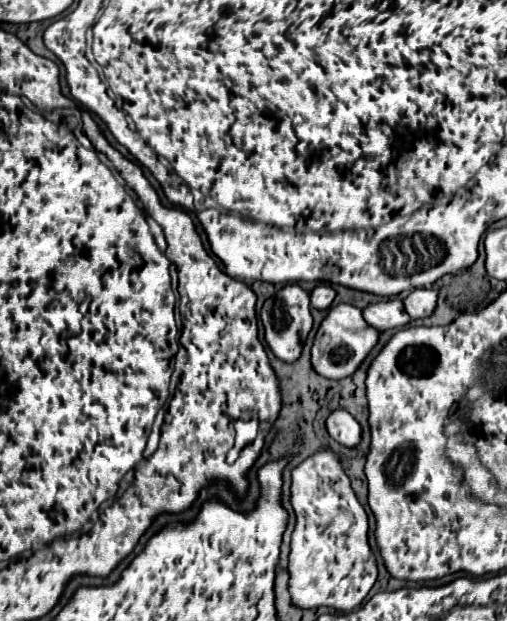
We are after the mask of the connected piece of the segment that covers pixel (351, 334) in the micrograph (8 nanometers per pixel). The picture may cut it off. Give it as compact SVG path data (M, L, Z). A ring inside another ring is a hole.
M336 305L328 311L314 337L314 345L310 349L310 363L314 371L318 371L318 375L326 379L344 379L358 369L358 365L364 361L364 357L370 353L376 341L378 341L378 331L366 325L366 321L362 319L362 311L358 307Z

